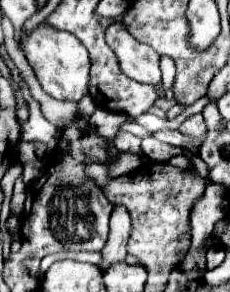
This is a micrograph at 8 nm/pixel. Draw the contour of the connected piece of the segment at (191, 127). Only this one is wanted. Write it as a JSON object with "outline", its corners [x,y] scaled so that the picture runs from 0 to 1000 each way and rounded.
{"outline":[[[861,387],[861,394],[835,394],[826,408],[809,408],[791,428],[783,428],[783,455],[800,469],[817,469],[826,483],[843,476],[878,476],[896,462],[896,421],[887,421],[887,401]]]}

